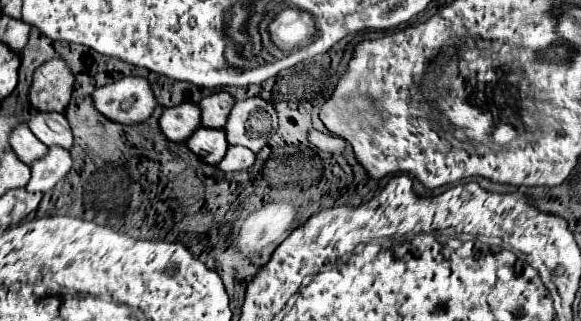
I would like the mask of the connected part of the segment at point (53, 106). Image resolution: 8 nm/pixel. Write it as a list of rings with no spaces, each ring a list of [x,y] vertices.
[[[52,59],[34,71],[32,87],[28,91],[28,103],[36,111],[64,113],[72,95],[74,75],[62,59]]]

